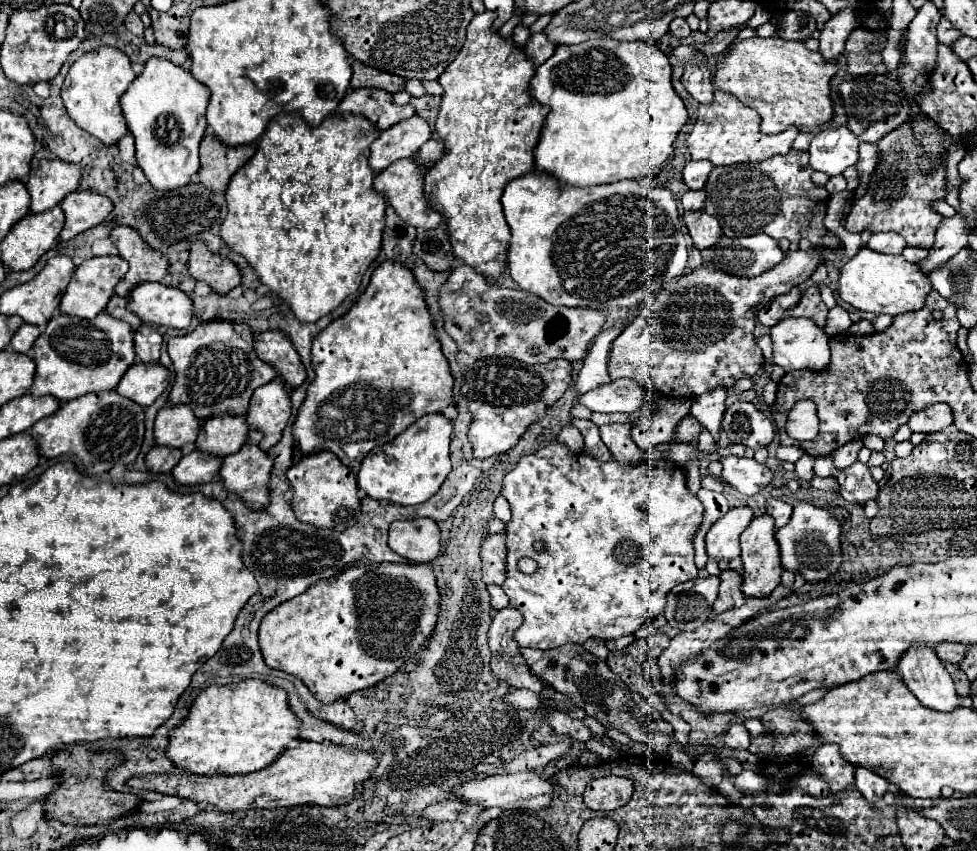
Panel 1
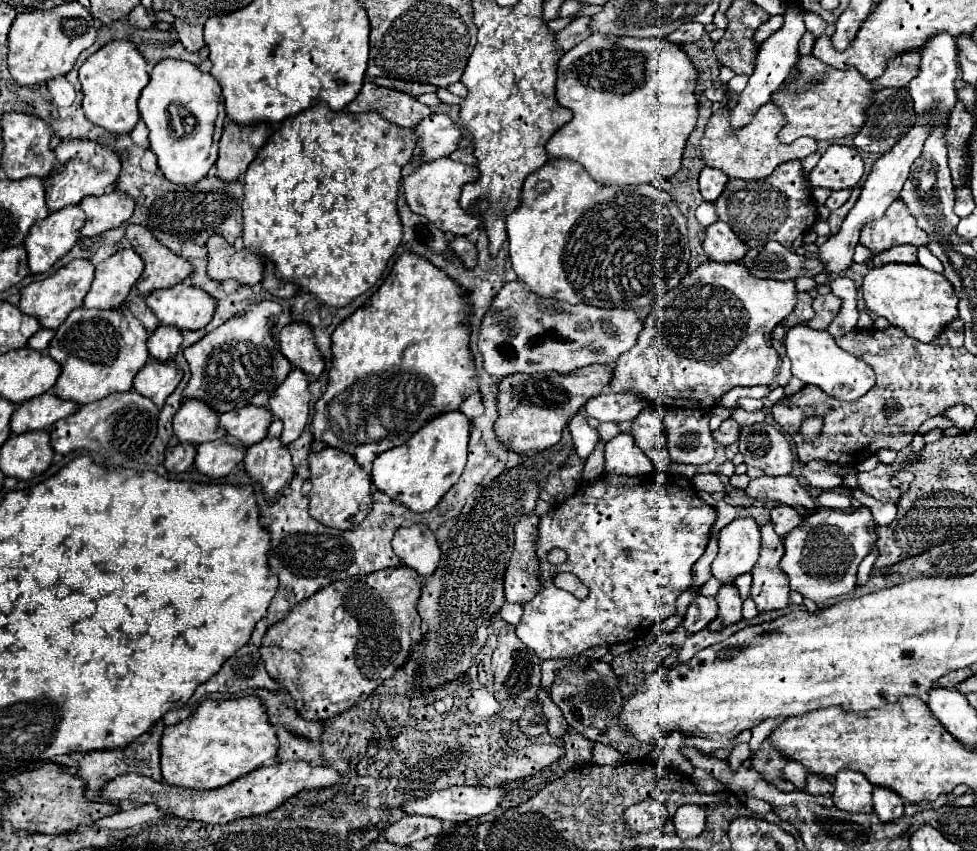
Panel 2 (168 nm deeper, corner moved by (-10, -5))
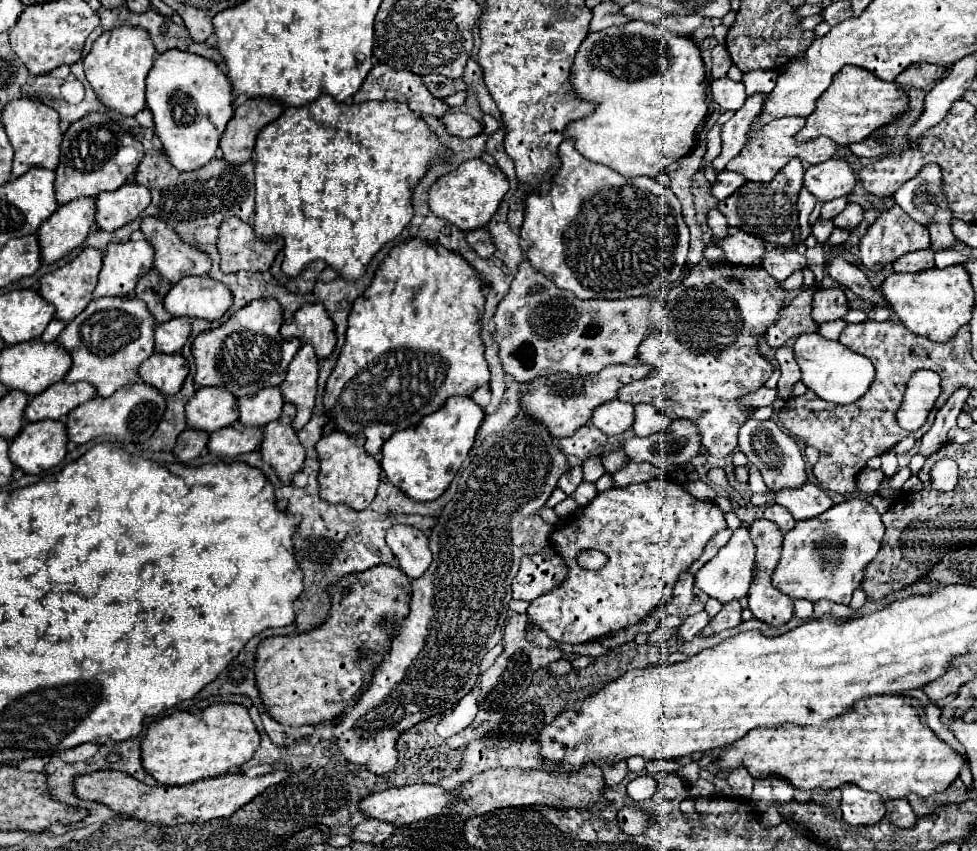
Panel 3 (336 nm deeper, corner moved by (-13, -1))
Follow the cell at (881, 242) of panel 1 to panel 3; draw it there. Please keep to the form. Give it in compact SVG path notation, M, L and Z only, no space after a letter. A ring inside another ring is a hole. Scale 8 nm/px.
M915 250L911 254L903 254L893 262L895 272L919 272L925 268L933 268L933 250Z

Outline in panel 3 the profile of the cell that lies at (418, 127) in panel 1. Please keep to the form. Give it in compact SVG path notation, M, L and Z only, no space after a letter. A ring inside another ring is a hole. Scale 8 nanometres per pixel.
M447 112L441 116L441 122L447 132L455 134L457 138L471 138L481 132L481 122L475 120L469 114L459 114L459 112Z

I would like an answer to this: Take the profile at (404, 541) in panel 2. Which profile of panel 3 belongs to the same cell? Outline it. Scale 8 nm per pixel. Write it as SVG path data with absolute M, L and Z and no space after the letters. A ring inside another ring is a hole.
M393 526L387 532L387 546L399 560L401 570L413 580L419 578L431 564L429 538L413 526Z

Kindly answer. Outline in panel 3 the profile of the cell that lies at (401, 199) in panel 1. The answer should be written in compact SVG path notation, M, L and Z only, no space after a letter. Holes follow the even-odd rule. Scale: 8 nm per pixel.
M479 158L465 160L449 174L437 178L437 182L427 190L429 208L433 210L435 216L455 224L457 228L461 228L465 232L477 230L477 228L487 226L489 220L493 218L501 198L509 190L507 184L509 182L507 182L505 174L497 166L489 166Z

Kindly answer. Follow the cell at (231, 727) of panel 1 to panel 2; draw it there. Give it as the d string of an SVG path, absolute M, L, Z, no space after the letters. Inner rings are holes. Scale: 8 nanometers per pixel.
M246 696L240 700L206 700L198 706L198 710L186 720L166 726L160 740L160 770L162 778L170 786L182 786L190 790L214 790L236 778L260 768L268 766L276 760L278 738L274 728L268 724L266 710L262 708L256 696Z

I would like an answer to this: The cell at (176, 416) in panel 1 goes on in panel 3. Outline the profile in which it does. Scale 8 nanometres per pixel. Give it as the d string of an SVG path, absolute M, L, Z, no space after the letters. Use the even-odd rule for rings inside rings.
M199 388L185 404L187 426L203 432L217 432L231 426L237 418L237 398L225 388Z

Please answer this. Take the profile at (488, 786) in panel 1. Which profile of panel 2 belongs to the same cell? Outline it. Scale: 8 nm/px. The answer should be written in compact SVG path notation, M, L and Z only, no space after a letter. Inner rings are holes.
M452 786L452 788L444 788L444 790L434 790L432 794L424 796L424 798L414 798L404 802L400 808L412 816L432 816L432 818L440 818L440 820L448 820L448 822L462 822L462 820L470 820L482 814L492 812L506 794L500 794L500 788L474 788L474 786Z

